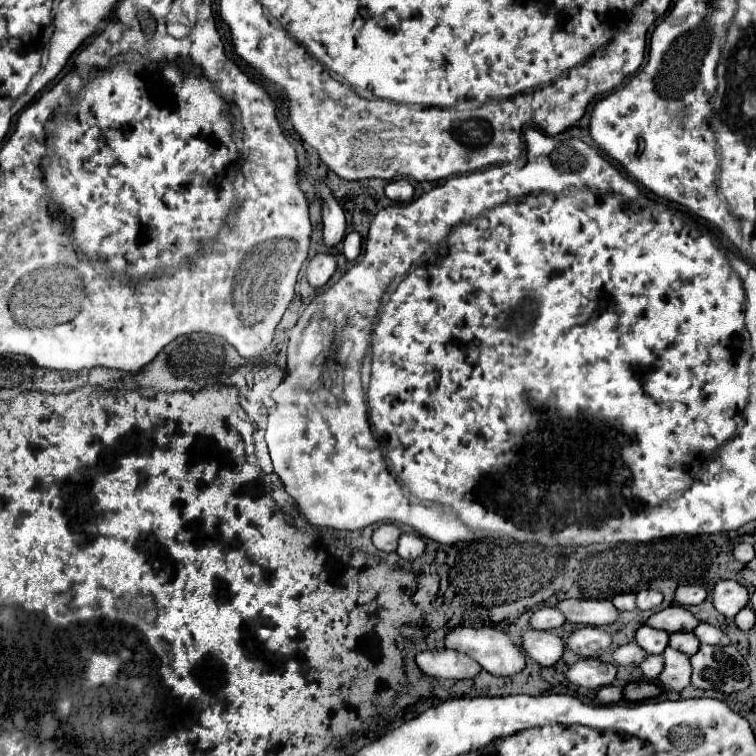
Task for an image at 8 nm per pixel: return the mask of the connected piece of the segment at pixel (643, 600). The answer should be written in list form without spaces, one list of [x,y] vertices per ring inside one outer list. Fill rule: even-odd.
[[[645,589],[645,591],[639,591],[637,593],[637,609],[639,611],[651,611],[651,609],[657,609],[663,601],[663,595],[659,591],[653,591],[653,589]]]

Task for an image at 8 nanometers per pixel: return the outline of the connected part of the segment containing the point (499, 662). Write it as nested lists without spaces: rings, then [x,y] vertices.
[[[459,627],[447,635],[445,647],[469,653],[485,671],[497,677],[511,677],[525,669],[525,653],[513,645],[509,635],[493,627]]]

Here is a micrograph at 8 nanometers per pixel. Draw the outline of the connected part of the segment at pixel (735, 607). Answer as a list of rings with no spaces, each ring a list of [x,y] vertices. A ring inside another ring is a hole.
[[[719,581],[713,589],[713,605],[723,617],[735,617],[749,603],[749,593],[737,581]]]

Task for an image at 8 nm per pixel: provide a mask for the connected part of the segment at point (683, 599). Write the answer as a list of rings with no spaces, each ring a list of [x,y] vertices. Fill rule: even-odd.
[[[685,585],[675,591],[675,601],[683,607],[685,605],[699,605],[699,603],[703,603],[705,597],[707,597],[707,591],[701,585]]]

